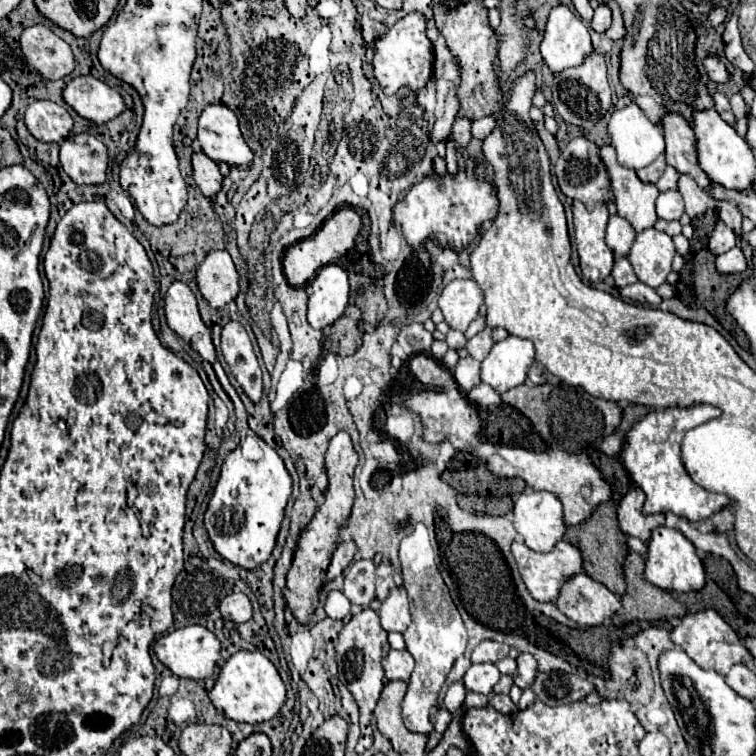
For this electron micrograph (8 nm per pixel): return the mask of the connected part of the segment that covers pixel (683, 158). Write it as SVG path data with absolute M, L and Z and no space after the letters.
M665 112L661 118L661 128L667 142L665 150L667 164L671 164L675 170L683 174L689 174L705 190L705 186L709 186L709 178L697 166L691 124L677 112Z

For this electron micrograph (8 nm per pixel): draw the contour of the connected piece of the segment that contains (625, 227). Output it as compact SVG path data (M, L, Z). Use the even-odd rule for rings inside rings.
M611 214L609 222L607 222L607 246L615 252L615 254L627 254L629 246L633 244L635 238L635 230L633 226L619 214Z

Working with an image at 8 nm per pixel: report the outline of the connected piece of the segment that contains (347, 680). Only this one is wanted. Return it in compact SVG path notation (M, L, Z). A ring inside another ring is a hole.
M365 608L361 614L355 614L339 632L339 642L337 642L337 662L339 662L339 678L341 682L351 690L359 704L359 722L361 722L361 738L357 742L357 754L363 754L367 748L373 744L373 734L371 734L371 714L373 708L379 700L379 694L383 690L383 668L381 668L381 658L389 652L389 642L387 642L387 632L379 624L377 612L371 608Z

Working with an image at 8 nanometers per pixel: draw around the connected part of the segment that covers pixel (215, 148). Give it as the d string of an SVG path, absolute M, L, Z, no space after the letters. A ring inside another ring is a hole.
M209 104L199 116L199 144L215 162L249 166L253 152L239 132L237 116L225 104Z

